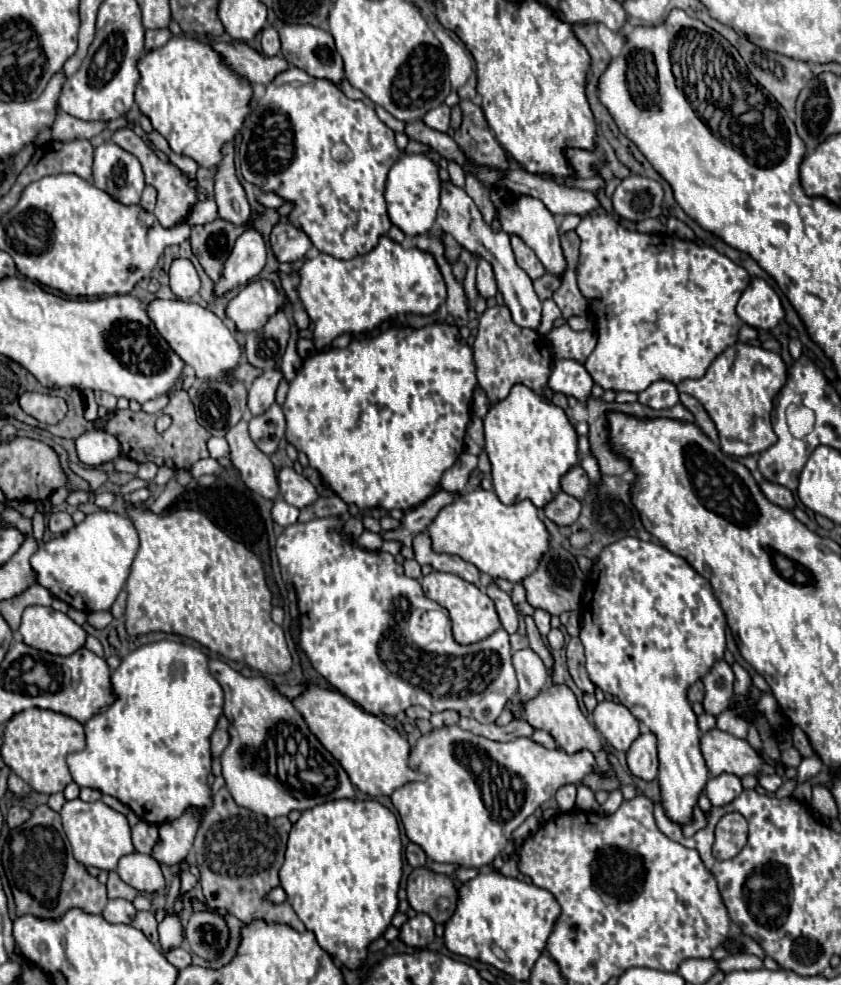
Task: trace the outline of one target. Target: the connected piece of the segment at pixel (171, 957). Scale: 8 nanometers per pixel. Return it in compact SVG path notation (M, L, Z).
M176 947L174 951L166 953L166 959L176 967L176 969L186 969L192 963L192 953L184 947Z

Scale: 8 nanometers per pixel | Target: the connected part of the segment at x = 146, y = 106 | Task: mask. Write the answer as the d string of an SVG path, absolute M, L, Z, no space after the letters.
M172 37L160 49L144 53L138 69L142 77L136 87L136 105L144 115L150 117L152 127L170 143L172 151L192 157L200 167L216 169L224 157L222 147L226 143L234 143L236 135L244 125L244 119L250 115L250 103L254 93L252 85L246 83L228 65L224 65L218 51L194 37Z

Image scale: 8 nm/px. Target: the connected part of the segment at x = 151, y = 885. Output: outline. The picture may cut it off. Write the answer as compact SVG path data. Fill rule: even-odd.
M136 851L124 855L118 861L116 873L124 883L130 883L140 891L160 891L166 885L160 863L152 855L144 855Z

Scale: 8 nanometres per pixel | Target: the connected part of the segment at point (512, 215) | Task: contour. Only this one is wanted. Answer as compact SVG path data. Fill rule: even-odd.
M516 195L512 201L506 201L504 207L500 207L500 221L502 229L508 235L520 237L536 253L536 257L544 263L546 271L554 275L562 275L566 271L566 261L562 259L562 249L560 249L558 221L554 219L554 215L550 215L550 211L540 199L534 199L530 195Z

